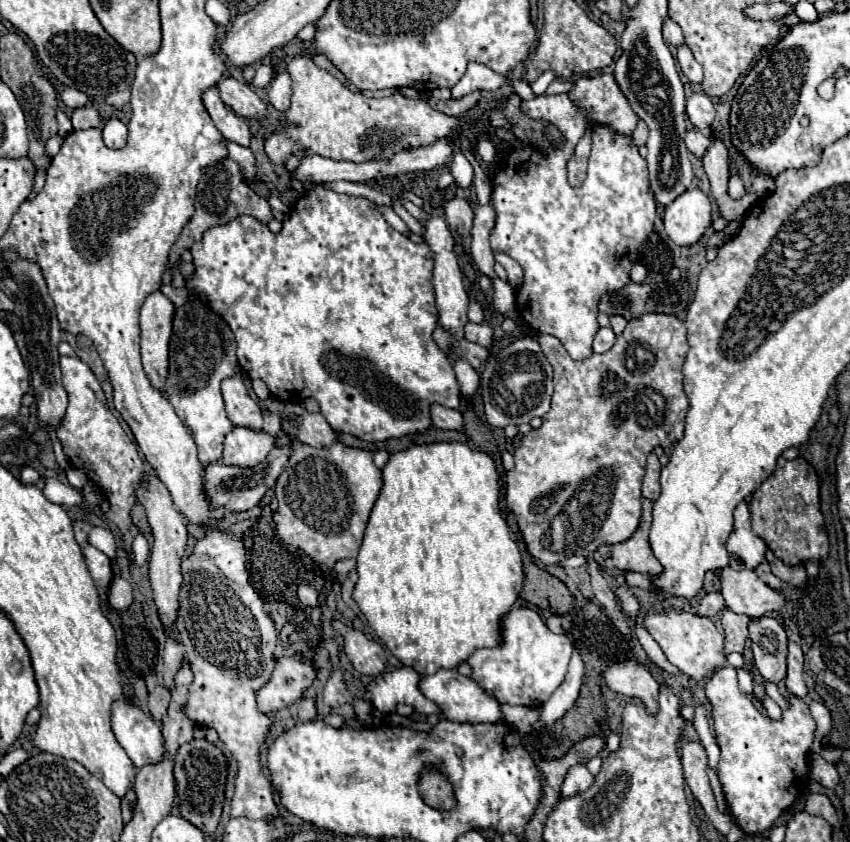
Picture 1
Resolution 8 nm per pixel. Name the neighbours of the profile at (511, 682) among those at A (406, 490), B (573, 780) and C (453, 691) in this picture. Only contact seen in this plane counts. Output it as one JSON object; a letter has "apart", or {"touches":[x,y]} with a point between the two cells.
{"A":{"touches":[500,635]},"B":"apart","C":{"touches":[485,690]}}

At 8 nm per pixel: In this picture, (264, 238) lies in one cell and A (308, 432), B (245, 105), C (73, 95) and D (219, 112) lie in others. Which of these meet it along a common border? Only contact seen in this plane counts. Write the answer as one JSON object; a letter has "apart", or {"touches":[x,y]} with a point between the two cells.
{"A":{"touches":[328,422]},"B":"apart","C":"apart","D":"apart"}

